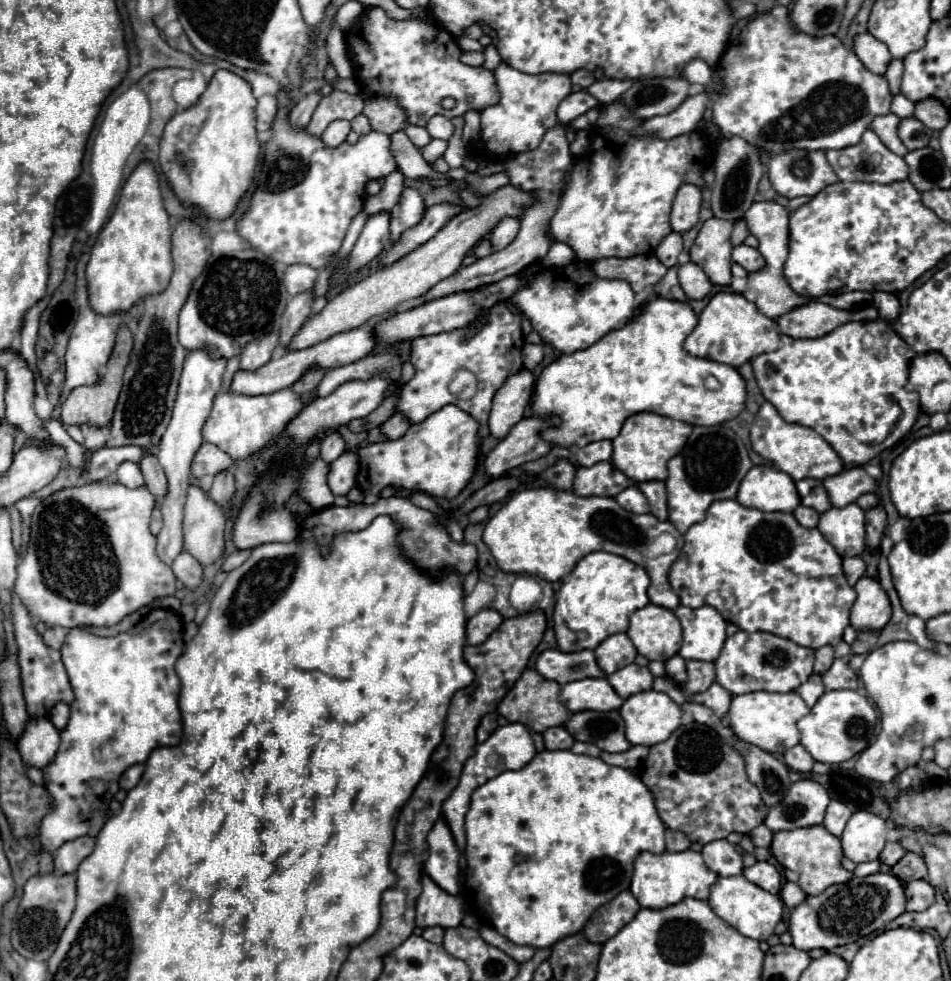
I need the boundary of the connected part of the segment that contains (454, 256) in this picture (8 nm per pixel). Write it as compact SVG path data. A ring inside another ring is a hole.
M502 186L496 192L488 194L484 202L474 210L464 210L458 216L454 216L434 238L430 238L426 244L418 246L398 262L384 266L376 270L374 274L366 276L364 280L346 286L340 294L336 294L318 314L312 314L306 318L302 328L294 334L294 338L288 342L286 352L304 350L310 346L316 346L318 342L324 342L340 332L348 332L354 328L364 326L366 322L372 322L376 318L382 318L384 314L394 312L400 306L406 306L410 300L416 300L424 296L434 284L440 280L452 276L462 266L462 258L470 252L470 248L484 238L490 228L498 222L498 216L522 216L522 208L528 206L534 200L534 196L526 192L518 192L514 186Z

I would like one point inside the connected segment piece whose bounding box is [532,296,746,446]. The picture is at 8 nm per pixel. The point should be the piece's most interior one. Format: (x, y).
(642, 367)

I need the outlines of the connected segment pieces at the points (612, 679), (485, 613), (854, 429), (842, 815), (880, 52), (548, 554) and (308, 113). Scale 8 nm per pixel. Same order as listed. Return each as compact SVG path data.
M628 664L626 668L620 668L618 672L608 676L610 686L618 692L618 696L622 696L624 700L636 692L644 692L652 688L652 680L654 676L650 674L648 668L642 668L638 664Z
M484 608L480 610L476 616L472 616L466 624L466 642L470 646L478 646L482 644L500 624L502 624L502 616L494 610L494 608Z
M882 320L846 322L826 336L812 340L798 340L782 334L780 348L752 358L752 368L762 396L776 406L786 422L816 430L846 464L862 466L905 438L920 414L918 392L906 390L908 364L914 356L916 352L894 332L892 324Z
M832 800L832 802L828 804L828 808L826 808L826 816L824 816L822 826L824 826L830 834L840 836L850 816L852 816L852 810L850 810L846 804L842 804L842 802L838 802L838 800Z
M868 32L858 34L854 38L854 52L862 60L862 64L874 74L884 74L892 60L886 44Z
M526 488L510 496L508 504L488 520L484 528L484 542L504 572L524 572L548 582L562 580L572 572L574 564L582 556L594 550L606 550L624 556L648 570L648 576L652 580L648 588L650 602L668 610L676 610L680 606L680 600L668 582L668 572L678 558L678 548L672 554L658 556L654 560L644 556L646 544L650 544L664 532L670 532L676 540L682 542L682 534L672 522L660 522L652 514L632 514L624 510L614 498L582 498L574 492L558 488Z
M320 90L306 94L306 96L294 106L294 110L290 112L290 122L292 122L294 126L306 126L306 124L310 122L310 118L312 118L314 108L318 106L320 98L322 98Z

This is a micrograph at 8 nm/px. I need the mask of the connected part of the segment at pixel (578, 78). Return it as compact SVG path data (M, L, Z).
M576 70L570 74L570 80L572 80L572 86L574 88L588 88L592 82L594 82L594 76L592 72L586 72L586 70Z

